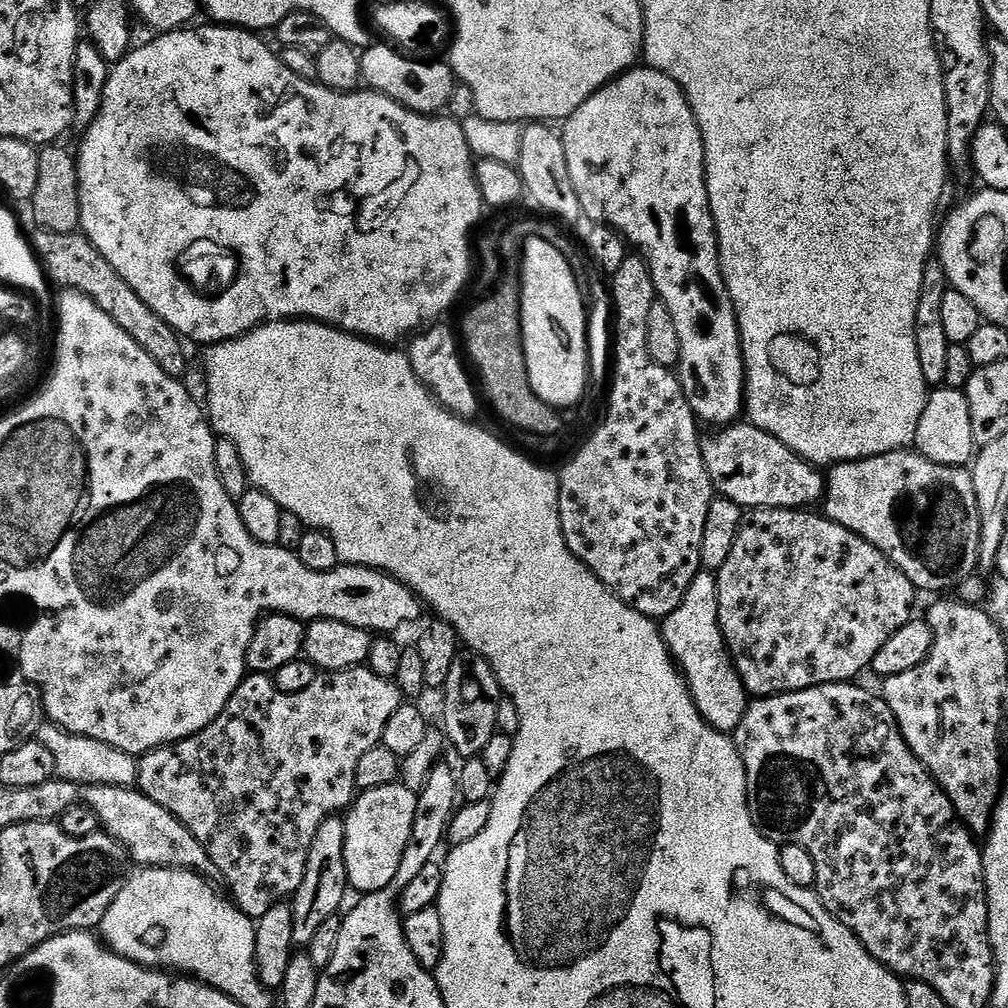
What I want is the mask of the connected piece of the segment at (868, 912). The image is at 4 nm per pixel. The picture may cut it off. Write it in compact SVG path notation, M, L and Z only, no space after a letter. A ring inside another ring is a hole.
M856 682L823 684L797 692L783 692L777 696L762 696L749 703L746 714L734 733L736 749L740 752L748 775L748 809L756 829L773 844L797 844L810 850L810 858L814 858L816 867L816 895L835 920L855 932L864 949L879 964L885 964L897 976L909 981L923 980L932 986L936 980L940 980L940 988L948 988L948 980L932 972L932 968L936 968L936 948L944 948L944 940L952 941L956 924L960 924L960 940L964 940L964 932L980 932L980 920L988 920L984 854L981 845L972 841L975 840L973 833L969 832L953 810L950 798L910 750L887 699L883 695L875 696L858 685Z

